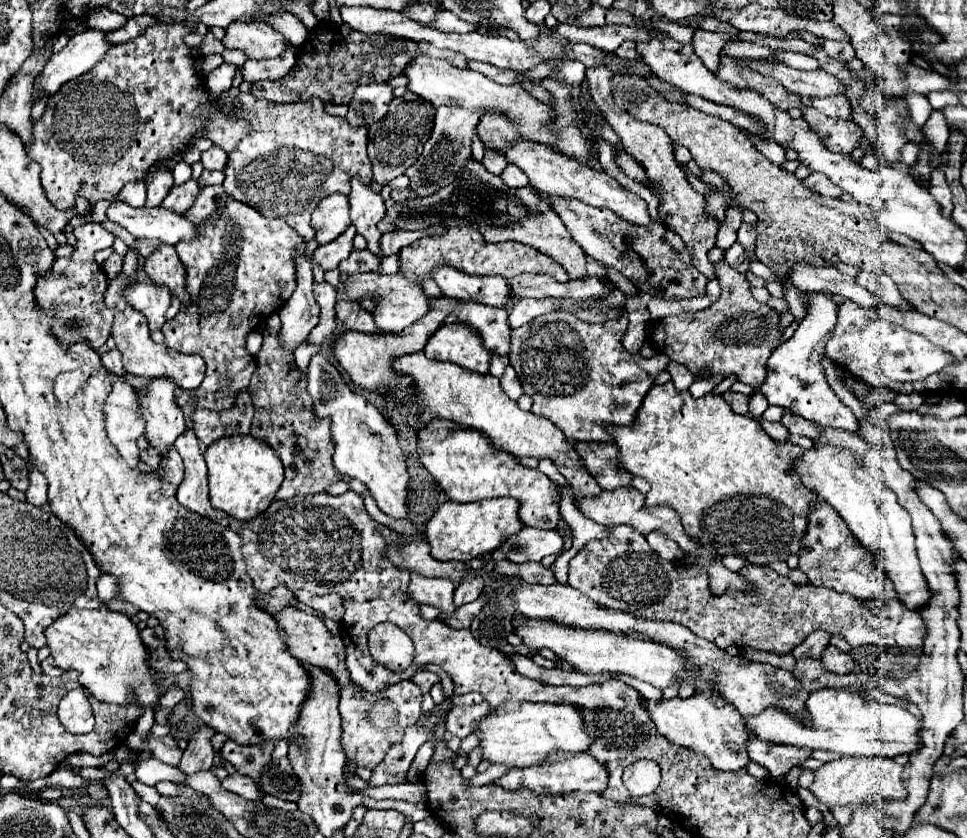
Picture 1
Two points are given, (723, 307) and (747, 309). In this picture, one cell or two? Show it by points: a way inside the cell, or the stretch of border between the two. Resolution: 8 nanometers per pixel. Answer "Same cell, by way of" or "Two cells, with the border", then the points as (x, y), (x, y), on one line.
Same cell, by way of (735, 300)

